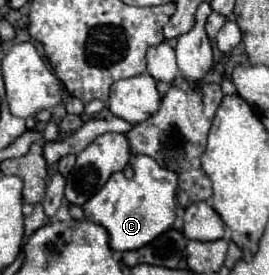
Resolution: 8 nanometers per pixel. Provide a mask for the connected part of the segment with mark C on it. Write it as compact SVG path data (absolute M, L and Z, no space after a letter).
M131 156L129 160L133 176L125 178L123 172L115 172L111 180L83 204L85 218L103 226L109 234L111 250L137 250L153 242L161 232L173 228L175 222L175 190L177 172L161 168L151 156Z

